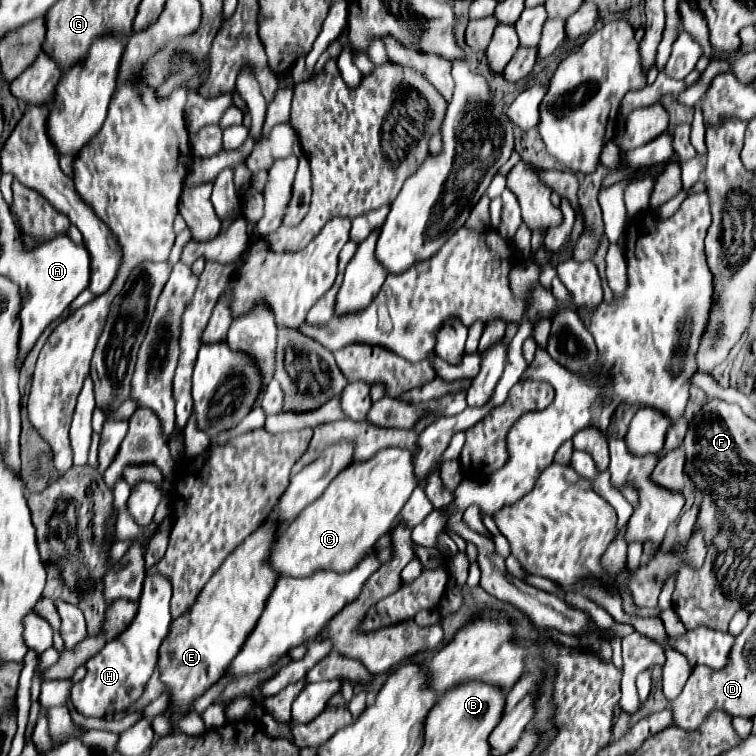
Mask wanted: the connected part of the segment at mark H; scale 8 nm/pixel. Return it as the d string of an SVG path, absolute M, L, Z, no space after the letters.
M162 575L146 577L140 607L136 617L132 619L130 627L124 633L110 639L100 653L86 661L86 675L82 681L74 683L72 687L72 705L84 717L108 717L118 711L126 711L132 703L140 699L148 679L156 669L158 647L168 633L170 627L170 595L172 587L170 581Z

